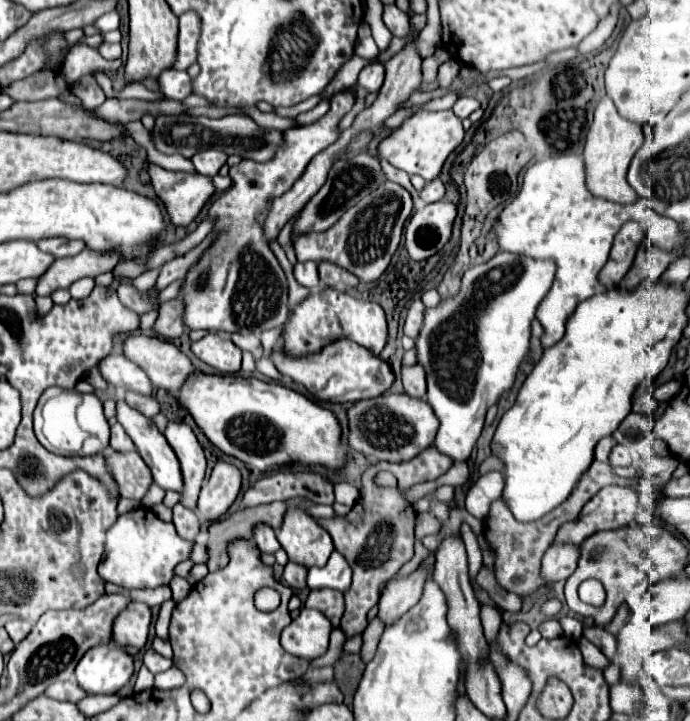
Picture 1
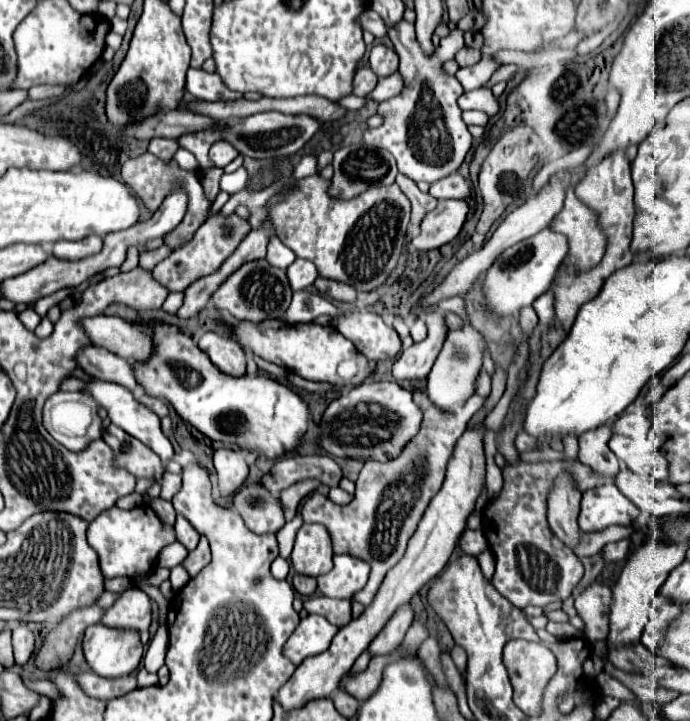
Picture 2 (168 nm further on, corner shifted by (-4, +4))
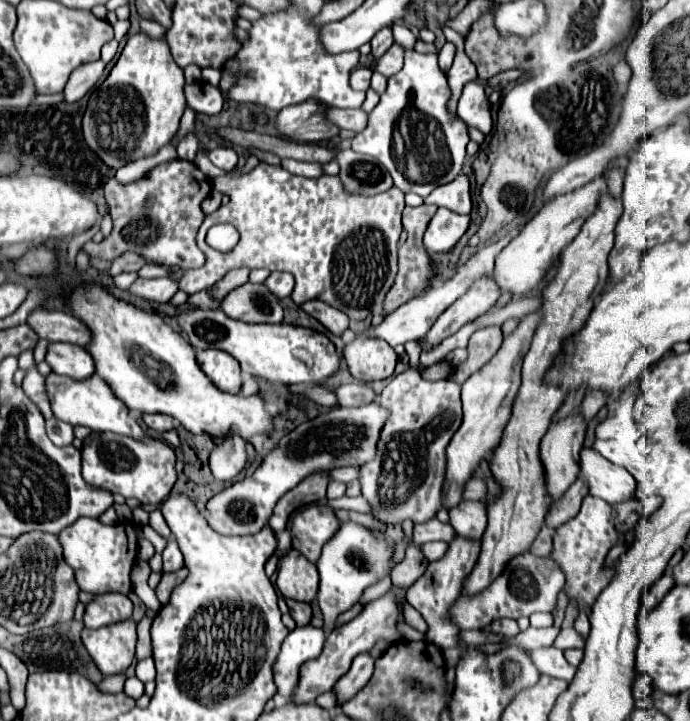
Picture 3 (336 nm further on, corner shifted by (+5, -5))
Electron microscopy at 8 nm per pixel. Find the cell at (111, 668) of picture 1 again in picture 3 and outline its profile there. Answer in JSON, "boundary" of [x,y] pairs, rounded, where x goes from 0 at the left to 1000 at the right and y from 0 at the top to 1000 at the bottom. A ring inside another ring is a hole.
{"boundary":[[[175,861],[146,872],[120,872],[117,889],[141,928],[158,939],[184,931],[196,914],[196,861]]]}

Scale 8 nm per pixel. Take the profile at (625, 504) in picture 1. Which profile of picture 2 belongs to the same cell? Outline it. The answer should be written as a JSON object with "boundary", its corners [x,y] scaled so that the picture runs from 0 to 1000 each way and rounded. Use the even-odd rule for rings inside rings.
{"boundary":[[[875,671],[843,685],[838,730],[843,738],[870,738],[881,730],[913,730],[928,707],[890,674]]]}

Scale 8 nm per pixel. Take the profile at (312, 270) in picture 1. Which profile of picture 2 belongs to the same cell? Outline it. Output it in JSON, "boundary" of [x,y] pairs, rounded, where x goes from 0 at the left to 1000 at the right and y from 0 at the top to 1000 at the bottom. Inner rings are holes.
{"boundary":[[[426,361],[417,372],[414,372],[414,380],[417,380],[417,388],[420,388],[420,397],[423,402],[441,402],[446,397],[455,394],[455,388],[461,386],[461,377],[455,372],[452,363],[443,363],[443,361]]]}

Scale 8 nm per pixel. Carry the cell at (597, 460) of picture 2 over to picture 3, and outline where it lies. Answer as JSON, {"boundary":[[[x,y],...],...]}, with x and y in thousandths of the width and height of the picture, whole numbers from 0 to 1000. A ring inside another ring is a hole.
{"boundary":[[[839,662],[819,684],[819,689],[801,703],[801,709],[796,712],[796,720],[793,720],[793,728],[796,731],[810,731],[816,728],[819,723],[825,723],[830,714],[836,714],[839,703],[842,703],[842,695],[845,689],[854,687],[854,675],[848,673],[848,664]]]}

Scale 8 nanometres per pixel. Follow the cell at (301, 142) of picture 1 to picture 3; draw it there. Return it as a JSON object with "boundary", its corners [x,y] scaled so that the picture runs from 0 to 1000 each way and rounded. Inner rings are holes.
{"boundary":[[[355,393],[338,401],[323,417],[320,431],[335,442],[355,448],[407,448],[410,429],[404,415],[381,395]]]}

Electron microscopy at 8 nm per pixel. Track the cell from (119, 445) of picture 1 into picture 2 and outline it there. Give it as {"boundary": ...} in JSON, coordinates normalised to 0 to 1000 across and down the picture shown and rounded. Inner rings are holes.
{"boundary":[[[159,588],[148,599],[148,610],[165,627],[165,649],[180,649],[197,663],[217,663],[223,669],[235,666],[235,657],[241,655],[238,641],[203,610],[191,607],[188,602],[183,602],[177,594],[165,588]]]}

